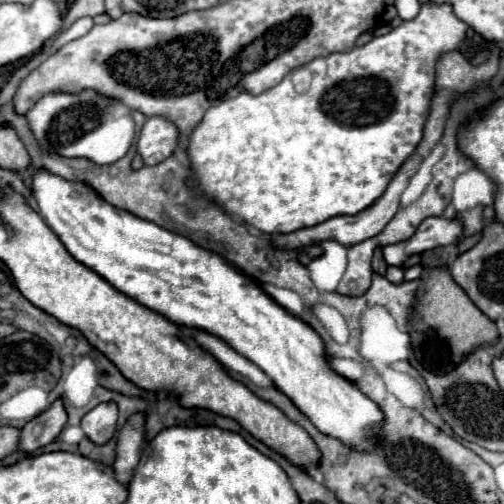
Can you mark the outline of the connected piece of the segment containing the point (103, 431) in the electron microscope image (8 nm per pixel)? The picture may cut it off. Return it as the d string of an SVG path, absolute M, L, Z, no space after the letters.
M115 402L99 404L89 414L83 416L81 428L97 446L105 444L107 440L113 438L117 428L117 404Z

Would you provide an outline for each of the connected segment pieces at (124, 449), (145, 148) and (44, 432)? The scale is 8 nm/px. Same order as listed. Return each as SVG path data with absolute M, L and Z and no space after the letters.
M135 412L127 418L125 426L119 430L113 472L119 484L127 486L131 480L131 472L139 462L141 450L145 446L145 416L143 412Z
M151 116L141 130L137 150L143 156L143 162L153 166L173 154L173 150L177 148L177 140L179 128L171 120L167 120L165 116Z
M57 398L45 412L35 416L21 428L21 446L19 448L23 452L33 452L41 446L47 446L49 442L53 442L59 436L59 432L63 430L65 424L67 424L67 410L63 406L63 400Z

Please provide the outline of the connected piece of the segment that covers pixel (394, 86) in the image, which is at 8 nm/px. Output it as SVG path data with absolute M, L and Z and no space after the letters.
M423 4L421 12L413 20L403 22L401 26L393 28L389 34L373 38L365 46L357 46L357 48L353 48L349 52L341 52L341 54L329 54L327 58L315 58L313 62L309 62L301 68L291 70L281 80L281 84L277 84L257 96L249 94L245 90L245 92L237 94L235 98L229 98L217 106L211 106L205 112L203 120L189 134L187 156L189 156L189 164L191 164L191 178L187 178L187 186L191 190L195 190L199 196L213 202L217 208L227 210L229 214L241 218L245 224L255 226L259 232L271 234L271 236L273 234L291 234L301 228L317 226L339 214L357 214L357 212L365 210L369 204L373 204L385 192L385 188L387 188L389 180L395 176L397 168L401 168L401 164L413 154L413 150L421 142L425 116L429 114L429 100L433 94L435 62L439 60L439 56L443 52L459 50L459 46L465 40L465 32L467 32L467 24L453 14L453 8L449 4L441 4L441 6Z

